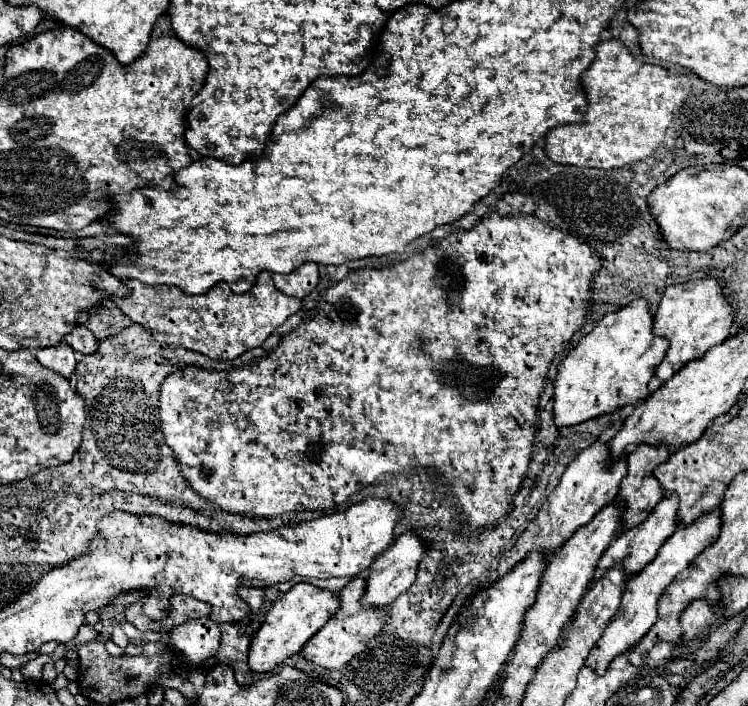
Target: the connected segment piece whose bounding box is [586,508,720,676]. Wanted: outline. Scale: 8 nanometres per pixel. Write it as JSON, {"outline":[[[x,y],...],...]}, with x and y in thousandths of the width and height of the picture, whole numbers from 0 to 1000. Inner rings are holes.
{"outline":[[[960,720],[944,731],[939,731],[939,737],[930,737],[928,742],[922,745],[909,745],[888,771],[885,776],[880,779],[880,788],[861,805],[856,807],[853,813],[848,813],[837,833],[834,833],[834,844],[832,844],[832,853],[829,853],[829,861],[826,867],[821,870],[821,875],[816,878],[816,884],[810,887],[805,904],[794,912],[794,918],[789,921],[786,932],[783,932],[783,943],[791,946],[799,958],[805,958],[813,946],[813,941],[829,929],[832,924],[840,924],[845,915],[853,912],[853,907],[874,887],[877,875],[880,875],[880,867],[877,867],[877,856],[880,856],[880,847],[885,844],[888,833],[901,822],[901,816],[906,810],[912,810],[914,805],[920,805],[922,793],[928,793],[952,765],[957,765],[963,754],[963,725]]]}

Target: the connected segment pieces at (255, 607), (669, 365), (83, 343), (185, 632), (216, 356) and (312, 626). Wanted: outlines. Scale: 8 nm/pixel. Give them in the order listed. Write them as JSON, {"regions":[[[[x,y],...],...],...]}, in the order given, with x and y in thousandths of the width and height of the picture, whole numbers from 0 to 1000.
{"regions":[[[[326,830],[326,833],[321,833],[321,844],[324,844],[324,850],[329,850],[334,856],[340,870],[348,867],[348,861],[353,856],[353,836],[350,833],[329,833]]],[[[957,394],[893,405],[874,445],[874,473],[890,479],[896,490],[888,510],[877,518],[874,533],[882,541],[890,541],[912,518],[939,507],[952,490],[965,487],[976,476],[976,465],[979,465],[979,436],[976,431],[971,431],[965,408],[957,399]]],[[[102,462],[99,465],[99,470],[94,470],[88,479],[88,487],[94,490],[94,493],[99,493],[102,499],[107,499],[107,501],[126,501],[128,496],[131,496],[131,482],[128,482],[128,476],[115,465],[115,462]]],[[[259,875],[233,887],[227,904],[233,918],[249,929],[251,941],[267,943],[291,924],[294,890],[278,875]]],[[[348,385],[332,416],[313,416],[299,399],[283,405],[270,419],[249,419],[238,408],[195,405],[184,397],[168,397],[166,402],[176,408],[176,419],[160,425],[147,422],[144,428],[150,433],[184,456],[206,482],[267,499],[283,510],[313,510],[321,501],[350,490],[350,484],[404,433],[404,425],[380,419],[366,405],[361,385]]],[[[393,827],[390,836],[385,836],[377,847],[372,847],[358,870],[353,873],[348,892],[340,898],[340,907],[334,909],[334,924],[332,924],[332,943],[337,952],[345,955],[356,955],[356,952],[366,952],[382,932],[393,929],[401,924],[401,918],[406,915],[409,907],[414,907],[436,881],[439,875],[447,873],[452,861],[452,844],[439,839],[439,836],[428,836],[417,827]]]]}

